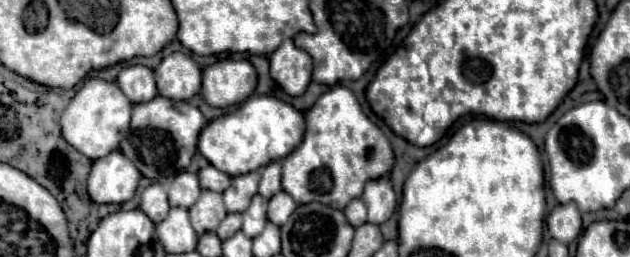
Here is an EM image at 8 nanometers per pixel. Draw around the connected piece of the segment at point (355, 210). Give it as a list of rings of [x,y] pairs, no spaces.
[[[354,199],[352,203],[348,203],[348,207],[344,209],[346,219],[352,223],[352,227],[360,227],[366,223],[366,207],[362,203],[362,199]]]

